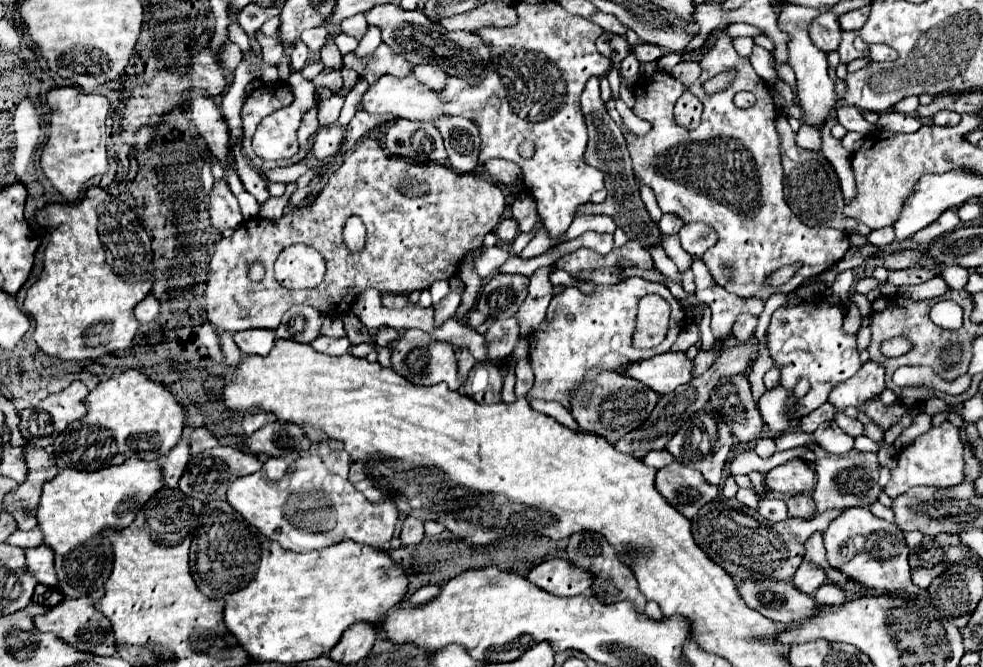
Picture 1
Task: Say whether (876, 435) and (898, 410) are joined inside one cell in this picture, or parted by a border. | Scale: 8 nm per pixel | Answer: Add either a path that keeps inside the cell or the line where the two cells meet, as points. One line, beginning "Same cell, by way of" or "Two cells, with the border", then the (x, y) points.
Two cells, with the border (863, 407), (864, 412), (877, 425), (879, 425), (879, 427), (881, 427), (881, 429), (883, 429), (884, 432)

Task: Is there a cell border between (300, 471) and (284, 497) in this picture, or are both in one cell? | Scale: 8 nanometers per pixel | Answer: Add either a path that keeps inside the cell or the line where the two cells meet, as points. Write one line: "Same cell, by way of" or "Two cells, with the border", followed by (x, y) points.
Same cell, by way of (294, 486)

